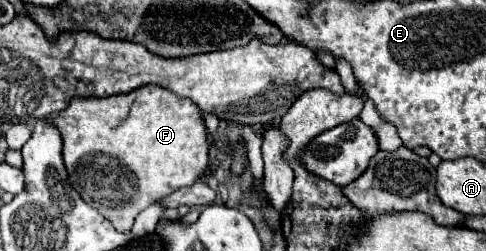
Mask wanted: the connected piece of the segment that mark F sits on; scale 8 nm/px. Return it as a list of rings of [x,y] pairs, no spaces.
[[[146,85],[126,95],[110,95],[102,99],[86,97],[72,101],[74,103],[70,103],[68,109],[52,117],[64,139],[62,155],[68,169],[68,181],[80,193],[80,197],[98,209],[98,213],[104,215],[118,231],[128,231],[134,225],[136,215],[148,205],[168,197],[180,187],[196,183],[204,175],[208,167],[210,141],[202,113],[198,107],[194,107],[194,103],[190,103],[190,99],[176,97],[158,85]]]

